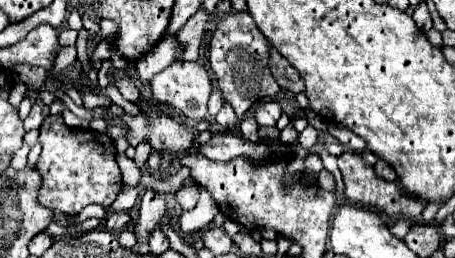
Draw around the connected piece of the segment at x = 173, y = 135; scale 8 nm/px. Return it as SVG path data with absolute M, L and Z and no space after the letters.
M122 114L122 118L130 126L130 134L124 134L118 126L108 126L110 138L126 136L132 146L138 146L142 142L142 138L148 138L152 148L156 148L156 150L166 148L166 150L174 150L174 152L188 150L190 146L194 146L194 132L172 118L156 116L156 114L150 114L148 120L144 118L144 114L138 114L138 116Z

